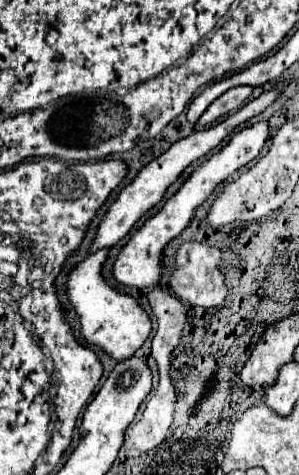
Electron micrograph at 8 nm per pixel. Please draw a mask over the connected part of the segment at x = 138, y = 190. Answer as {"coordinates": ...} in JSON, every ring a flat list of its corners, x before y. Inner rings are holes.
{"coordinates":[[271,90,271,92,261,94,259,98,249,100,249,102,247,102,243,108,239,108,235,114,227,116,225,120,217,122,215,126,211,126,211,128,207,128,207,130,193,132,191,136,177,140,167,152,163,152,159,158,155,158,155,160,151,160,147,166,143,166,141,172,133,178,133,182,129,182,129,184,119,192,119,196,115,198,115,202,111,202,111,206,107,208,105,216,103,216,99,228,97,228,97,234,95,234,93,242,91,242,89,254,97,252,97,250,103,250,103,248,111,248,113,244,117,244,117,242,133,228,133,224,135,224,149,208,153,208,153,206,163,198,165,190,177,180,177,176,179,176,193,160,197,160,197,158,205,156,207,152,211,152,211,150,213,150,227,134,231,134,239,124,243,124,245,120,249,120,249,118,261,114,277,96,279,96,279,92,277,92,277,90]]}

